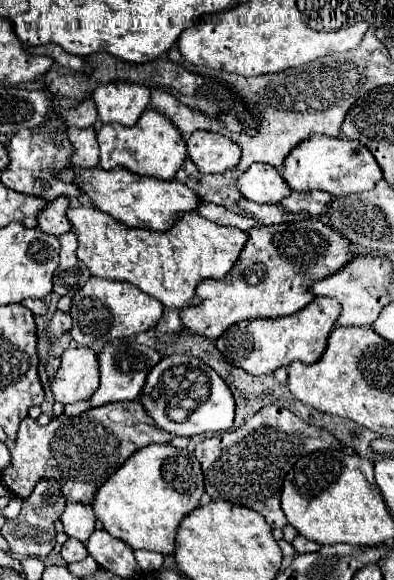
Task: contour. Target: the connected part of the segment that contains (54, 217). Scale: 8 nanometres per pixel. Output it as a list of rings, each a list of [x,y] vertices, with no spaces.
[[[57,197],[55,201],[47,203],[47,207],[37,215],[37,221],[39,221],[39,227],[45,231],[45,233],[51,233],[55,237],[71,231],[71,223],[67,221],[65,217],[65,211],[67,211],[67,197]]]

